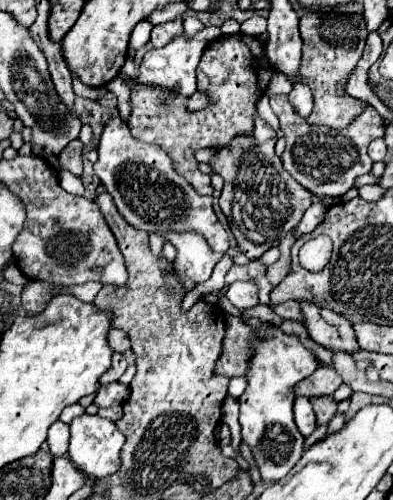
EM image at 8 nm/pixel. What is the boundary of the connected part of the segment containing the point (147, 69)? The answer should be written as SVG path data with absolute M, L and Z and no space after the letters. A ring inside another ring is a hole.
M205 27L202 33L198 33L194 39L184 39L184 35L180 35L178 39L172 39L172 43L168 43L162 49L150 49L142 59L138 81L144 83L144 85L162 85L162 87L168 87L176 93L190 97L196 91L194 71L196 71L196 65L200 61L200 55L204 51L206 43L222 35L221 29L218 27Z

